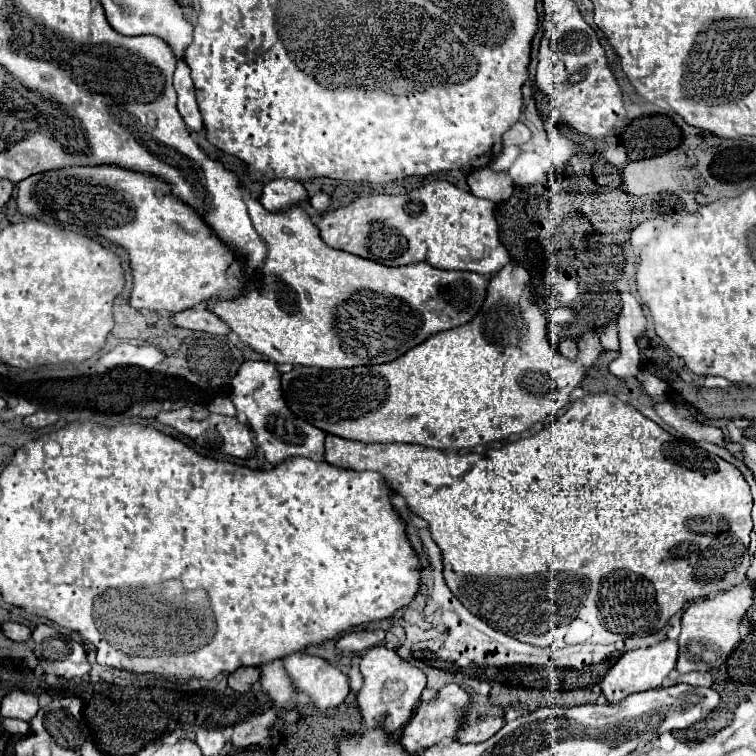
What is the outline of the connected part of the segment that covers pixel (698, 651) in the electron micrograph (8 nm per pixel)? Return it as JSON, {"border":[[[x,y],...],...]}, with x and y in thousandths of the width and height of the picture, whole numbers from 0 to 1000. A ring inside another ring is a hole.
{"border":[[[984,767],[981,772],[971,775],[966,783],[913,799],[902,815],[902,839],[897,844],[897,852],[899,852],[897,889],[907,892],[915,886],[950,884],[981,847],[976,828],[979,828],[987,807],[995,799],[997,799],[997,770],[995,767]]]}

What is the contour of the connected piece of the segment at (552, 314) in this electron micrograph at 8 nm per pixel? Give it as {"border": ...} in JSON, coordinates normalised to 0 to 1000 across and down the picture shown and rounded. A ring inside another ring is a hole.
{"border":[[[743,405],[728,407],[725,421],[728,421],[728,426],[751,426],[751,421],[757,421],[757,410]]]}

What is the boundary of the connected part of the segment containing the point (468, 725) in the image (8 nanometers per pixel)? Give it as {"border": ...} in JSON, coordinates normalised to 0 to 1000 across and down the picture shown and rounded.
{"border":[[[614,947],[608,955],[608,966],[606,966],[606,981],[608,984],[632,984],[640,981],[646,976],[653,974],[653,968],[659,968],[667,960],[667,950],[653,950],[653,947],[638,947],[638,950],[622,950]]]}

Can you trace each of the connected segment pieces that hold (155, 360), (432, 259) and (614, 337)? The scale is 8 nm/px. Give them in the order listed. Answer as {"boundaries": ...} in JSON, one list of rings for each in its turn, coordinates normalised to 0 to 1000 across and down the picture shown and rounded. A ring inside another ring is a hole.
{"boundaries":[[[[159,455],[148,466],[138,468],[132,479],[140,487],[153,484],[188,484],[188,487],[206,487],[217,476],[217,466],[206,458],[175,458],[175,455]]],[[[590,238],[569,241],[558,249],[550,249],[529,259],[500,257],[500,259],[474,262],[471,267],[455,275],[431,280],[421,302],[423,302],[426,317],[437,328],[455,331],[476,341],[489,339],[492,347],[500,347],[505,352],[534,352],[534,349],[548,349],[548,347],[563,347],[585,357],[619,357],[619,360],[651,365],[659,357],[664,357],[667,349],[675,347],[675,336],[669,333],[669,328],[661,323],[661,315],[659,315],[659,294],[653,288],[653,270],[648,265],[630,262],[622,254],[603,249],[601,243]]],[[[807,426],[807,429],[796,431],[796,434],[791,434],[791,444],[794,444],[794,452],[796,452],[799,463],[820,463],[815,426]]]]}

